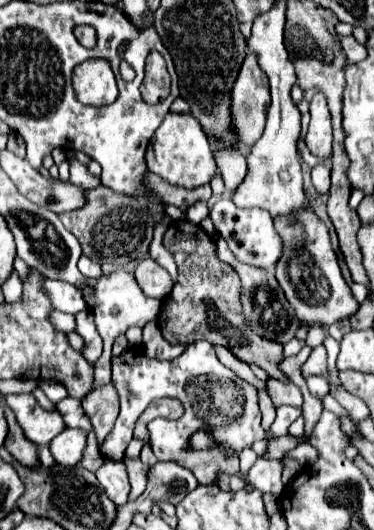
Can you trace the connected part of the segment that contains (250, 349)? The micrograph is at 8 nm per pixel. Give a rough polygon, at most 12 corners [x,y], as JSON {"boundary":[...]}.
{"boundary":[[168,225],[178,283],[158,319],[172,345],[224,345],[290,383],[282,345],[248,329],[240,277],[200,225]]}

